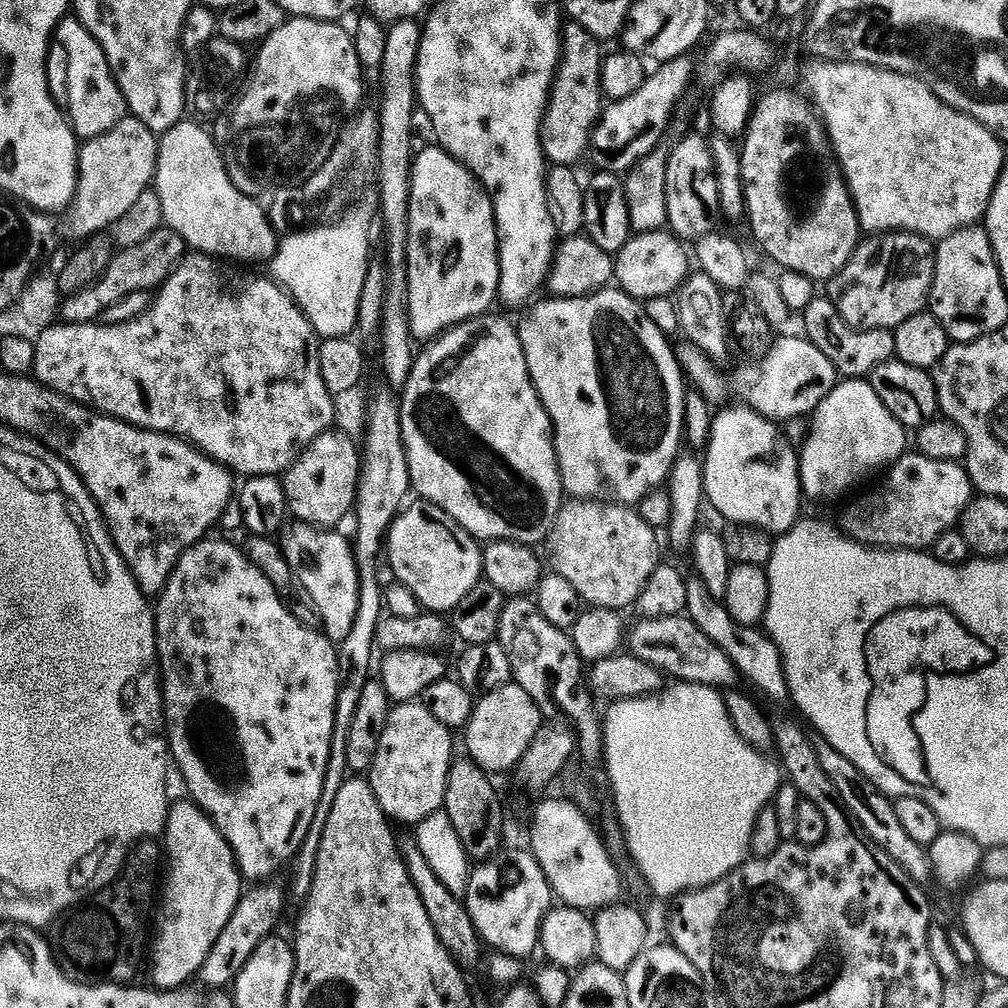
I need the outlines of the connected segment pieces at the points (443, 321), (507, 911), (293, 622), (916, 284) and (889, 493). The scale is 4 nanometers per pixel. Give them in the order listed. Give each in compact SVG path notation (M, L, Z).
M439 146L428 148L425 152L417 151L412 162L412 193L410 194L410 210L408 211L408 321L413 341L435 341L444 335L449 328L457 324L466 324L493 311L492 303L497 303L500 295L500 232L496 228L496 211L492 198L484 185L476 179L466 165L460 164L449 152Z
M524 850L524 852L508 852L505 856L496 854L491 860L477 863L468 877L466 903L470 918L485 945L489 949L497 948L495 950L497 953L509 958L521 958L520 956L528 956L532 951L537 951L540 943L540 928L554 907L554 897L542 866L538 866L536 857L531 851Z
M205 538L200 543L195 544L192 548L188 548L182 554L182 558L176 564L176 568L172 571L172 577L168 580L168 585L164 587L163 592L158 597L158 603L154 608L156 617L156 659L158 661L158 672L162 677L162 687L164 690L164 719L166 721L166 735L168 738L168 746L170 749L171 759L180 767L180 772L184 775L184 780L188 783L187 795L196 803L201 810L207 812L216 822L216 828L221 834L228 839L228 844L233 852L236 853L236 863L240 866L240 871L245 877L248 876L252 882L264 882L279 870L283 864L288 864L297 859L300 847L304 844L304 839L308 836L308 831L312 828L312 823L316 820L316 812L321 811L320 799L322 798L322 790L324 789L324 779L326 778L326 770L330 762L330 750L332 749L332 739L334 738L334 726L336 725L336 707L338 706L338 698L342 687L342 660L336 657L338 652L337 645L333 644L323 632L315 632L306 626L302 626L302 622L298 622L298 618L294 618L294 614L290 614L288 607L282 602L282 598L278 598L278 594L274 590L274 586L270 582L270 578L266 578L266 574L262 574L262 570L258 570L258 566L254 566L249 562L247 555L243 551L240 552L232 544L227 544L224 540L212 540L213 538Z
M886 232L872 234L856 248L850 262L836 277L827 281L827 299L846 318L850 326L859 332L866 330L894 330L906 322L906 318L914 318L914 314L925 311L929 307L932 294L932 283L936 273L936 244L927 236L920 236L916 232Z
M905 454L891 465L890 473L892 477L881 486L877 492L872 492L869 496L864 496L861 500L856 500L844 512L844 517L838 521L839 527L845 536L850 540L856 540L860 544L866 544L869 548L877 550L928 550L932 545L938 542L938 538L942 538L942 534L953 531L959 525L960 516L966 510L966 506L974 499L974 489L972 487L972 479L968 477L968 469L960 462L938 462L934 458L926 458L919 454Z

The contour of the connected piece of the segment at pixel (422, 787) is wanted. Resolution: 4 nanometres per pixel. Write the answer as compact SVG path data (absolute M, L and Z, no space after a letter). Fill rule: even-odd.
M400 702L393 707L388 716L388 725L382 734L382 742L378 746L378 754L374 758L370 773L370 783L378 798L378 806L382 806L389 821L395 822L397 825L400 823L415 826L443 809L448 775L454 759L452 736L454 736L453 729L438 722L438 718L434 718L427 703Z

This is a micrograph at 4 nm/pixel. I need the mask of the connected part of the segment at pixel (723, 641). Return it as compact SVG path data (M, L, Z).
M689 579L686 598L688 619L694 621L698 630L702 630L702 634L706 634L706 638L710 638L731 658L743 679L745 676L758 691L765 692L766 695L773 696L776 700L782 699L787 692L789 695L790 676L789 673L788 676L784 673L786 661L782 655L781 645L777 644L767 631L761 630L759 627L747 628L734 622L734 618L728 613L728 609L724 607L723 603L710 594L704 580Z

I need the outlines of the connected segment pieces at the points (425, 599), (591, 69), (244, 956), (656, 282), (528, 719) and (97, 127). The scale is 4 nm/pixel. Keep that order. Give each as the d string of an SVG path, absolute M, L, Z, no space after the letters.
M427 502L405 507L386 537L386 560L395 578L410 589L421 607L432 614L448 614L475 588L481 587L484 553L481 541L468 533L446 510Z
M569 23L562 32L562 67L544 118L544 155L553 165L576 166L593 147L594 133L606 108L603 86L605 49L583 26Z
M276 882L261 883L253 887L256 888L253 892L245 891L241 895L240 905L234 910L226 930L222 930L218 942L214 942L212 953L206 958L204 967L198 973L199 979L202 978L209 984L209 989L224 990L235 985L246 962L250 962L254 950L258 950L262 941L277 931L276 927L284 916L284 907L288 904L288 896L278 885L272 883Z
M671 231L642 232L633 235L620 252L615 253L615 283L628 295L641 302L660 300L663 296L672 296L684 284L688 276L690 252Z
M515 682L502 686L502 690L481 695L472 709L472 720L468 723L467 755L477 766L489 774L511 773L534 742L535 735L542 725L542 710L530 698L526 690Z
M65 18L56 29L55 39L68 55L68 108L70 123L79 139L87 142L114 130L129 115L128 103L108 64L100 43L79 19Z

